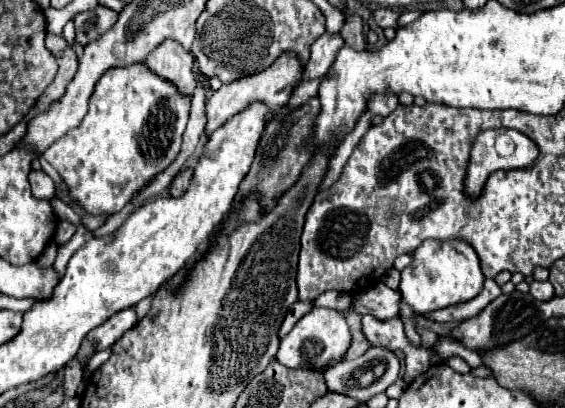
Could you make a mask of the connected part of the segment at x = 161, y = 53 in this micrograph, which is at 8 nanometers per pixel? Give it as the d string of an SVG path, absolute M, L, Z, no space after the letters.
M166 40L166 44L158 46L146 60L146 68L152 70L156 76L168 80L178 88L180 94L192 96L196 88L196 80L192 74L194 56L174 44L174 40Z

